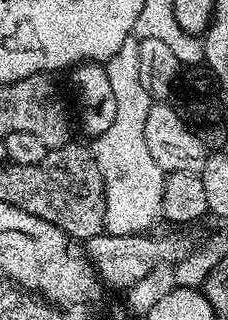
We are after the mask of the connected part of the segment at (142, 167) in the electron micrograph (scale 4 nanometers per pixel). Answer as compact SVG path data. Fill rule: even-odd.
M129 38L122 42L118 54L106 61L110 86L114 90L114 122L106 134L95 137L90 147L102 170L104 193L106 194L106 214L104 232L109 236L137 236L147 233L156 223L161 223L162 186L165 173L150 158L146 147L146 114L153 106L152 96L142 82L142 66L138 66L138 46L140 40Z

